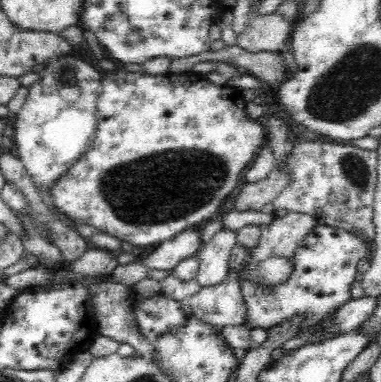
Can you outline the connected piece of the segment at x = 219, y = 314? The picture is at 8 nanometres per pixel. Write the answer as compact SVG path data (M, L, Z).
M236 242L229 255L231 268L227 278L218 285L200 288L188 297L188 306L198 320L220 330L224 327L246 327L247 307L241 294L241 283L234 272L246 255L248 249Z

